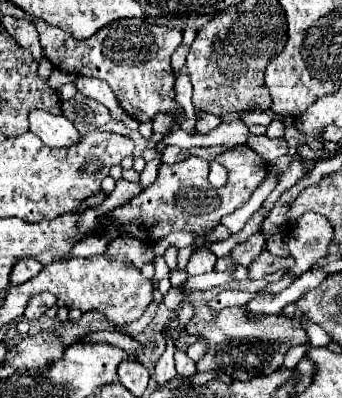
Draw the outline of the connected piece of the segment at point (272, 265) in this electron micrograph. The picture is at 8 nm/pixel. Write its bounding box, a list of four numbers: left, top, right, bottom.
[248,248,295,278]

